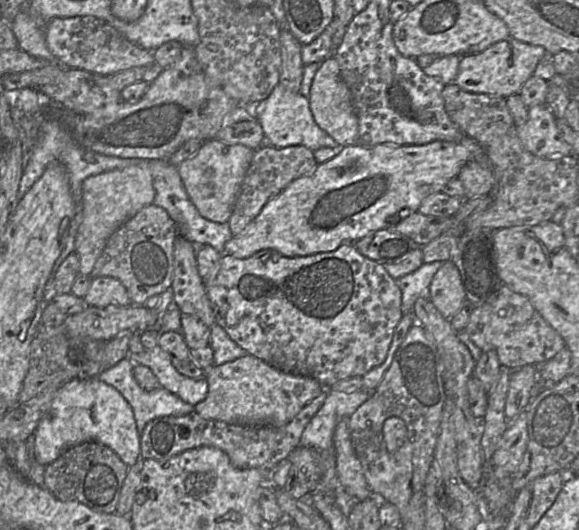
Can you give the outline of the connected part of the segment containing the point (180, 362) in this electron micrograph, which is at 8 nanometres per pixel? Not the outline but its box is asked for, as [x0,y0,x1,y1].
[158,332,205,379]

